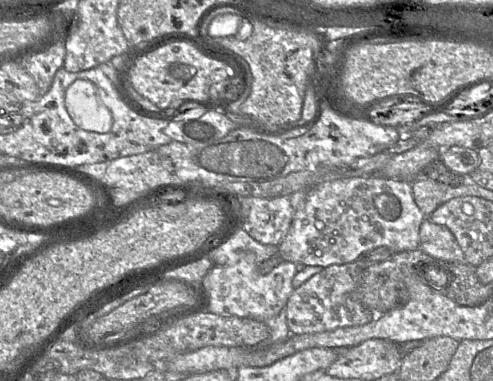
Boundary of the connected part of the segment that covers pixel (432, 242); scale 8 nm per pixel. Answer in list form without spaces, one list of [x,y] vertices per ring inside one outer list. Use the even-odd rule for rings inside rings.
[[[426,219],[419,230],[420,249],[438,262],[465,262],[455,236],[445,226]]]

